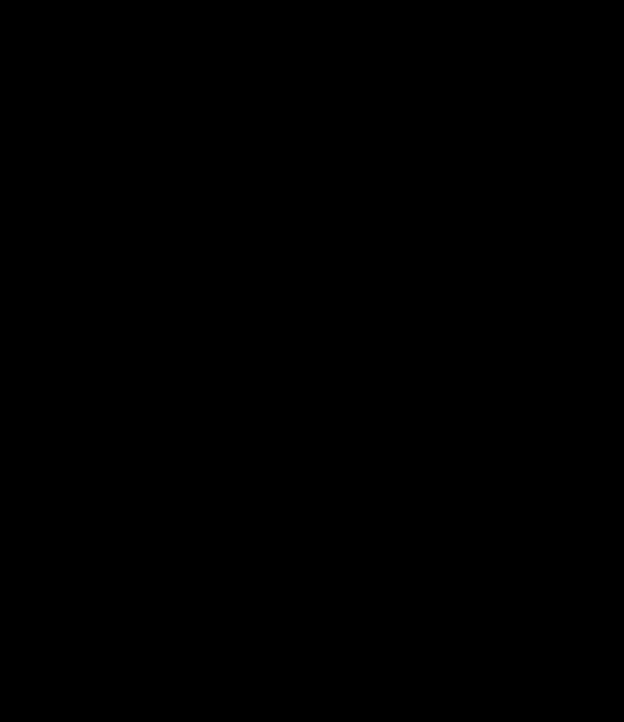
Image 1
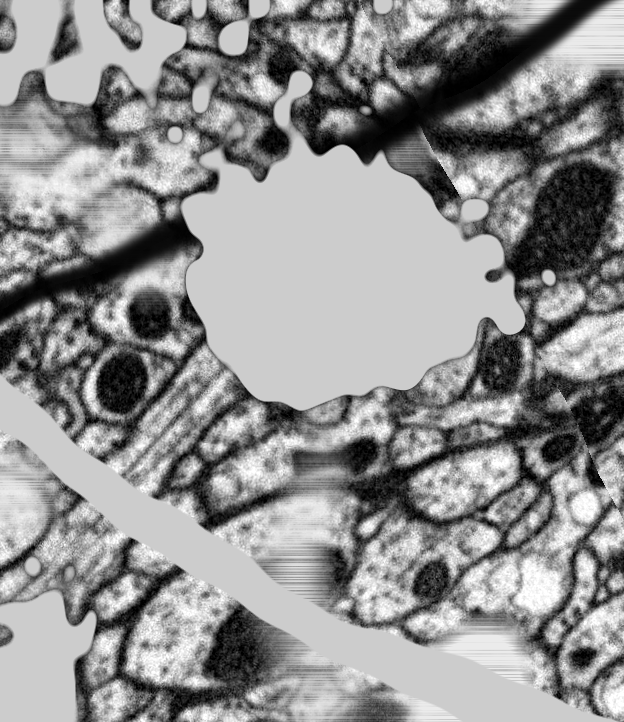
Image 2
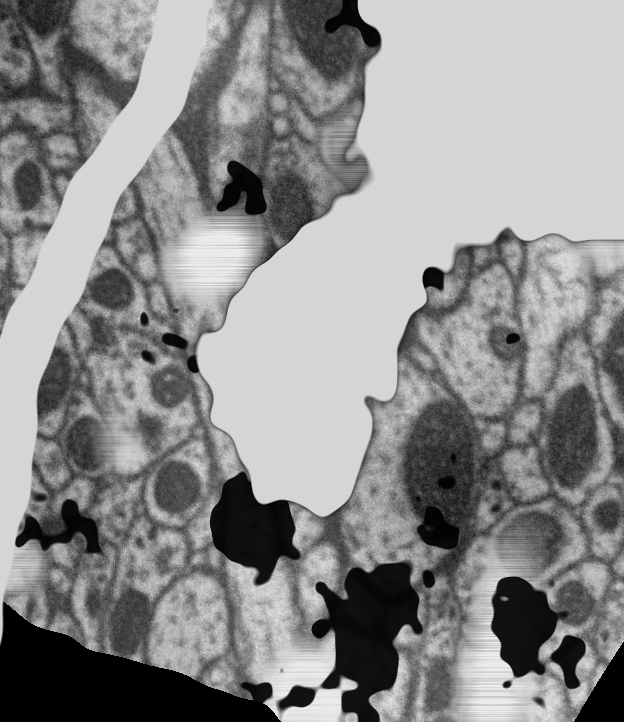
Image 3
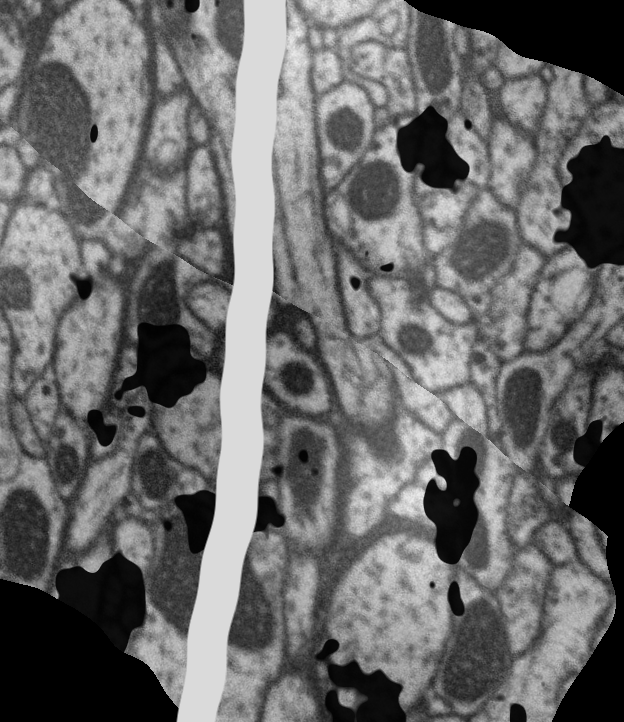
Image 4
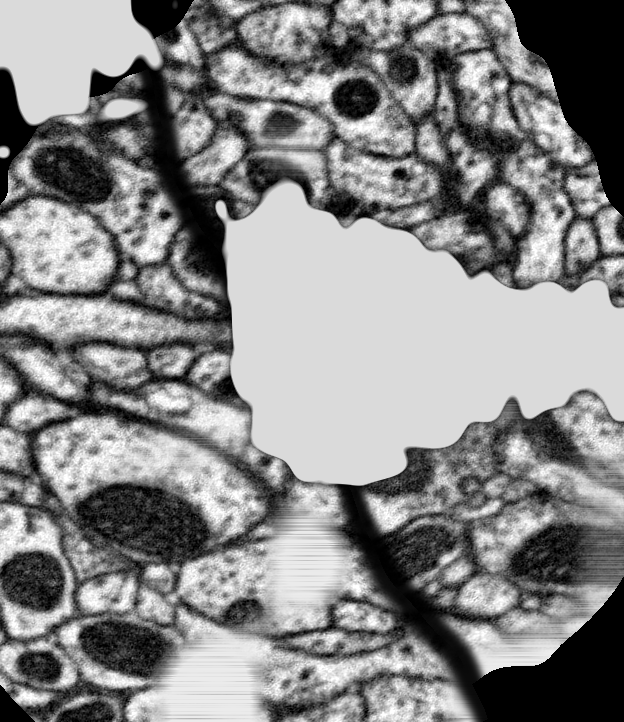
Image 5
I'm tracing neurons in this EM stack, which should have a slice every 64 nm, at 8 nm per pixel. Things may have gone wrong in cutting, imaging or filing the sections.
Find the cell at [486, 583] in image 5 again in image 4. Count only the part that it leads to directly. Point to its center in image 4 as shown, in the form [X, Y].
[134, 542]

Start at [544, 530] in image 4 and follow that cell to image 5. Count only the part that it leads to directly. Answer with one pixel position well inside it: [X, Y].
[581, 245]

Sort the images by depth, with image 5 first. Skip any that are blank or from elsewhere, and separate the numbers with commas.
5, 3, 2, 4

